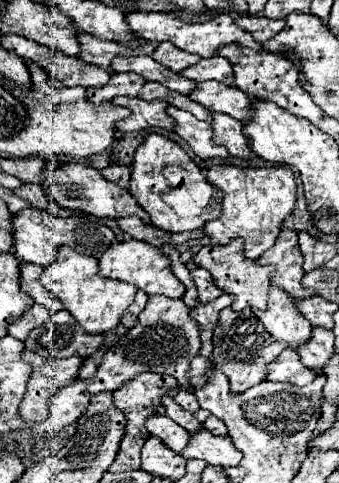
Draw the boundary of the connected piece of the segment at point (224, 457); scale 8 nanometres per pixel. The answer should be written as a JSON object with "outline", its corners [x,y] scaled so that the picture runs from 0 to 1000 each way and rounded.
{"outline":[[[614,890],[566,899],[543,948],[584,948],[625,965],[696,965],[708,936],[690,928],[678,903],[631,903]]]}

